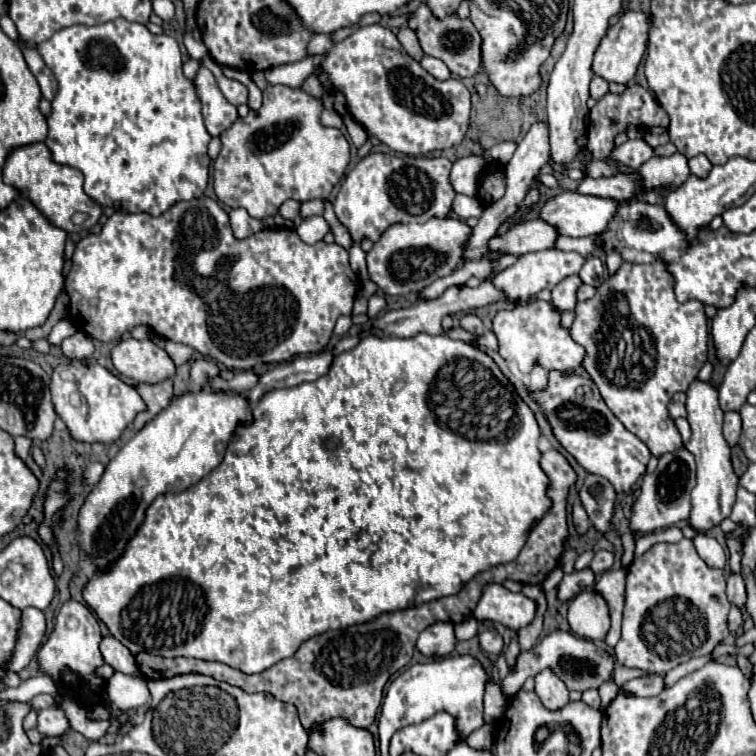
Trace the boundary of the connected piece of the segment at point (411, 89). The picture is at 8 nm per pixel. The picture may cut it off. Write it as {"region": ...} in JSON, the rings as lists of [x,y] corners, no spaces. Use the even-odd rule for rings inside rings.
{"region":[[[364,25],[348,35],[342,43],[326,51],[322,71],[328,75],[332,89],[340,89],[350,115],[368,131],[368,135],[380,139],[390,149],[404,155],[424,155],[436,149],[448,149],[464,139],[470,123],[470,91],[458,79],[438,81],[420,67],[418,61],[410,59],[402,49],[396,35],[382,25]]]}

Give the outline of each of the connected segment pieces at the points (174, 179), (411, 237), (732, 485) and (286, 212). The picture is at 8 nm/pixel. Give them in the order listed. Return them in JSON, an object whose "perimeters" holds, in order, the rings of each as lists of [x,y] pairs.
{"perimeters":[[[[118,17],[94,27],[72,25],[60,29],[36,49],[58,81],[46,145],[54,161],[84,173],[84,191],[90,199],[126,213],[162,215],[178,201],[204,195],[210,171],[210,135],[204,127],[194,85],[182,73],[180,47],[174,37],[166,33],[152,35],[144,25]]],[[[452,217],[428,219],[426,223],[420,225],[394,223],[380,235],[374,247],[366,253],[368,275],[386,295],[416,293],[428,287],[432,281],[450,275],[454,269],[466,263],[464,245],[468,243],[470,235],[472,235],[472,227]]],[[[694,381],[690,389],[686,391],[686,411],[688,411],[688,423],[692,429],[692,437],[686,443],[686,449],[696,459],[696,479],[698,485],[692,491],[692,511],[690,511],[690,525],[694,531],[704,533],[712,527],[718,527],[722,519],[730,517],[736,489],[738,489],[738,477],[730,463],[730,447],[722,437],[722,409],[718,407],[718,389],[710,385],[708,381]]],[[[288,199],[282,207],[280,207],[280,215],[284,217],[284,219],[296,219],[298,217],[298,213],[300,213],[300,201],[294,201],[294,199]]]]}

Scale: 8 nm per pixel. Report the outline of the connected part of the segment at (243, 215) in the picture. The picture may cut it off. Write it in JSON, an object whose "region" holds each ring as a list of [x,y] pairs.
{"region":[[[232,209],[230,211],[230,225],[238,239],[246,239],[262,229],[262,221],[248,215],[246,209]]]}

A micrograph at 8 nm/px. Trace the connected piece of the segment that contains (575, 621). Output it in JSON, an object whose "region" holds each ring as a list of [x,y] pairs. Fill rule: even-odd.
{"region":[[[584,589],[568,605],[568,623],[572,631],[590,641],[602,641],[610,629],[608,605],[600,593]]]}

